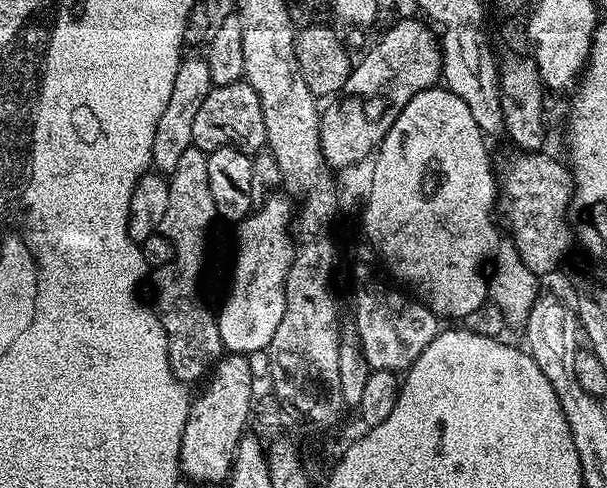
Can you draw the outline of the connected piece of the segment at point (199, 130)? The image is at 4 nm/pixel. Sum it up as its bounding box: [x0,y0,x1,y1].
[191,81,266,157]

